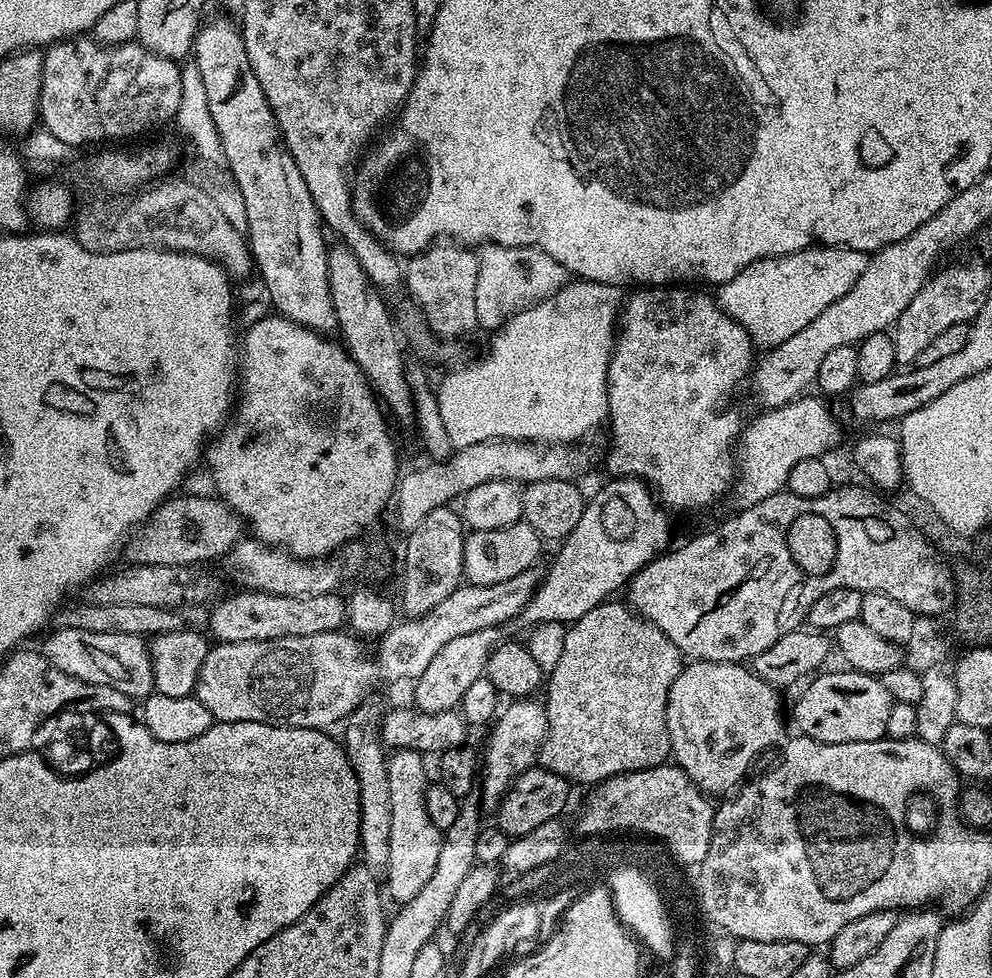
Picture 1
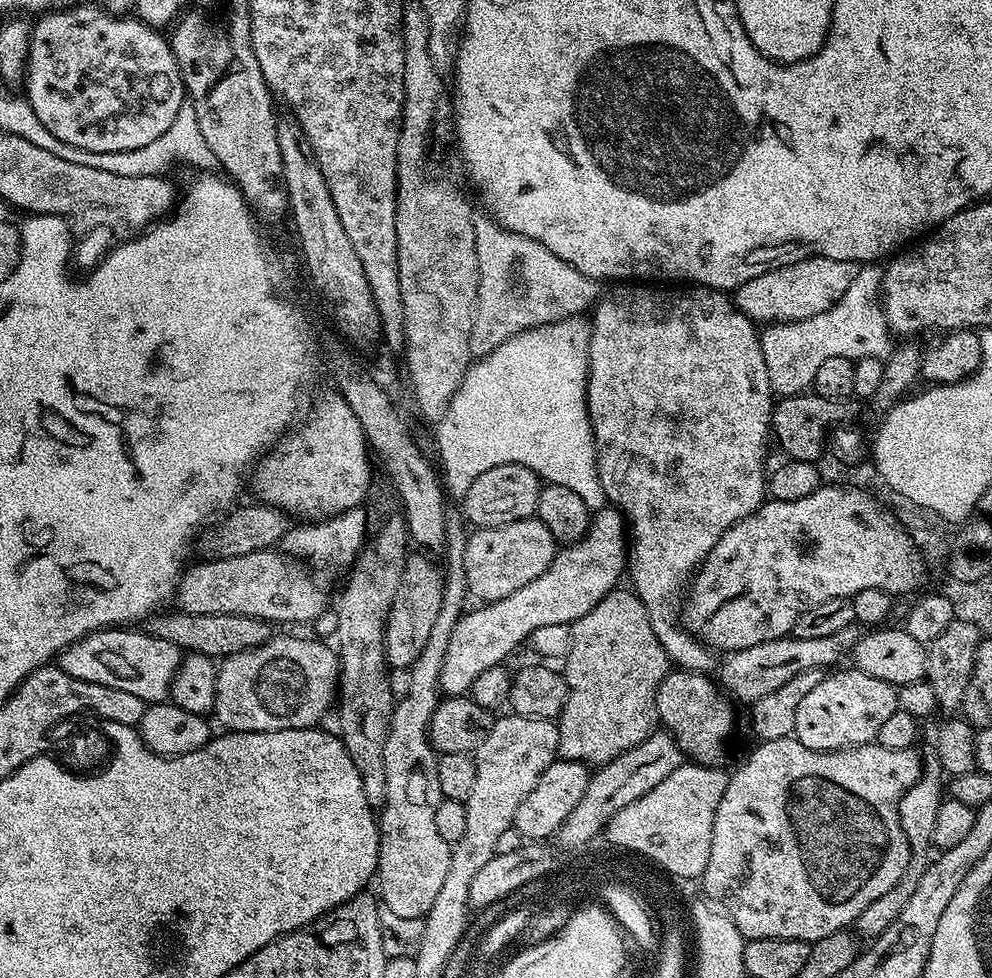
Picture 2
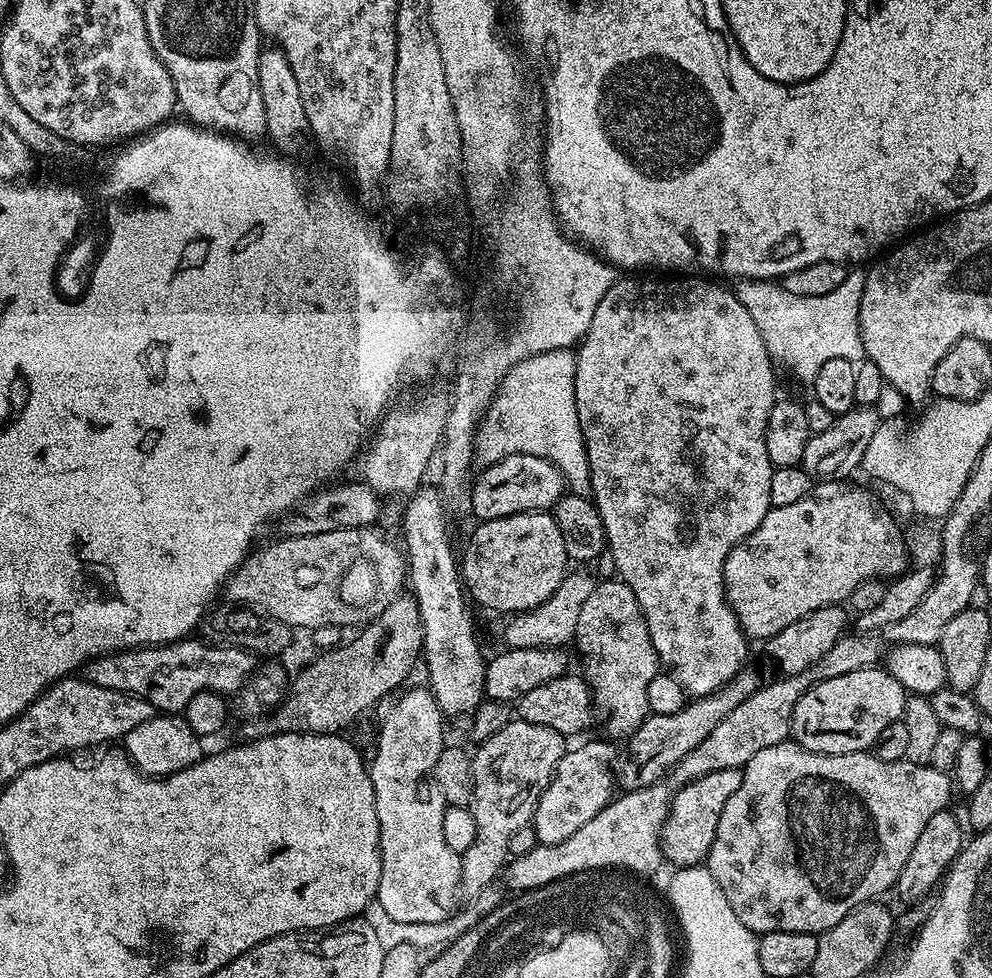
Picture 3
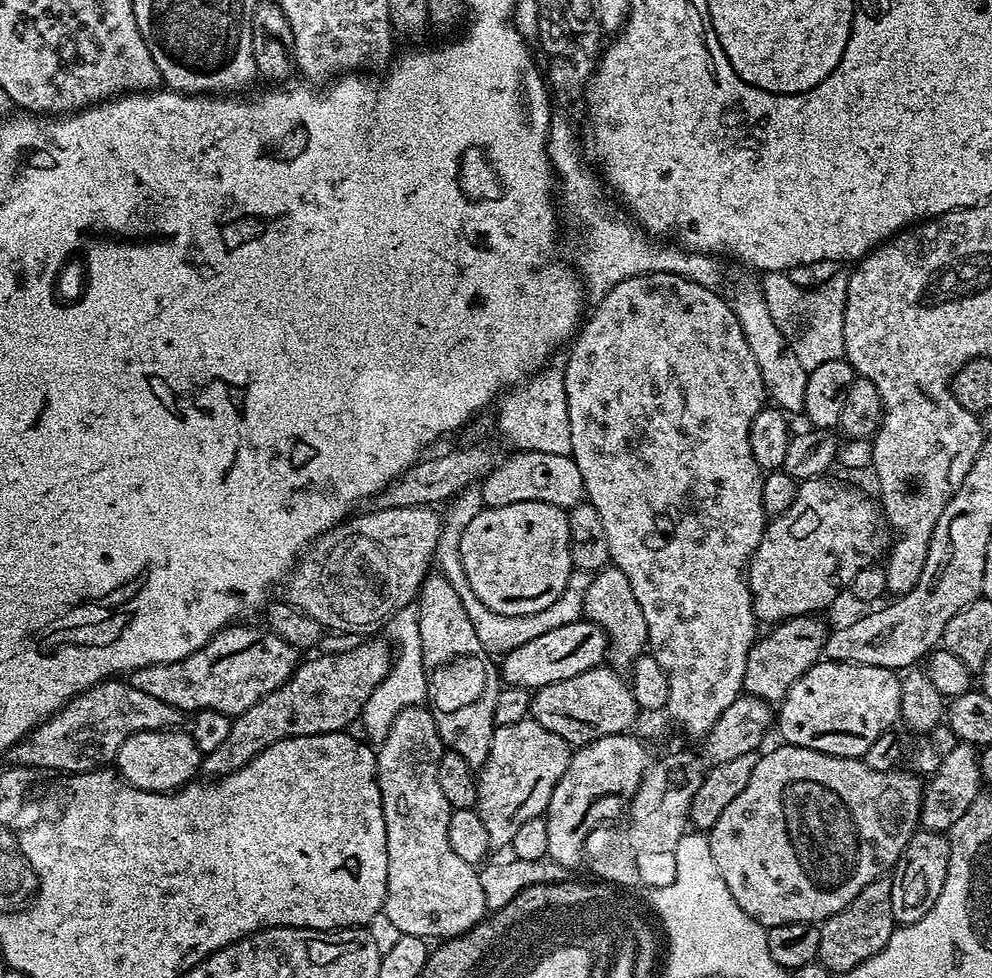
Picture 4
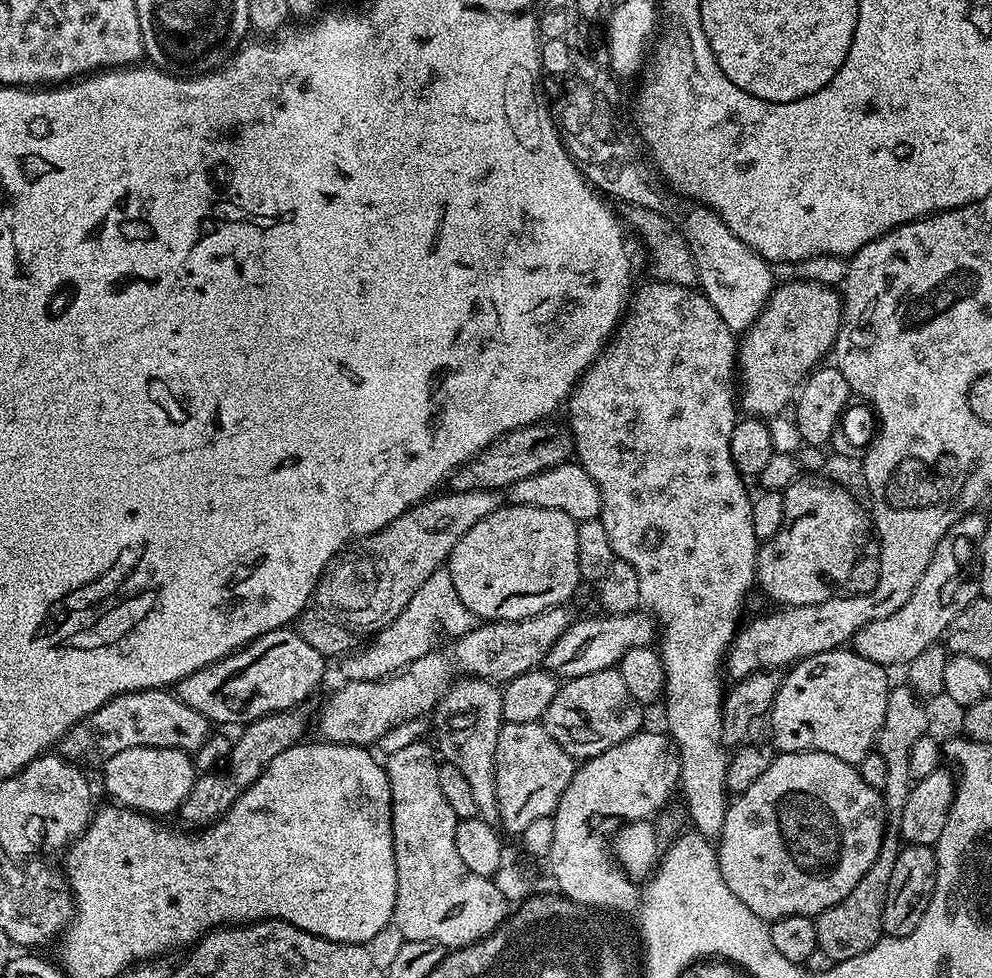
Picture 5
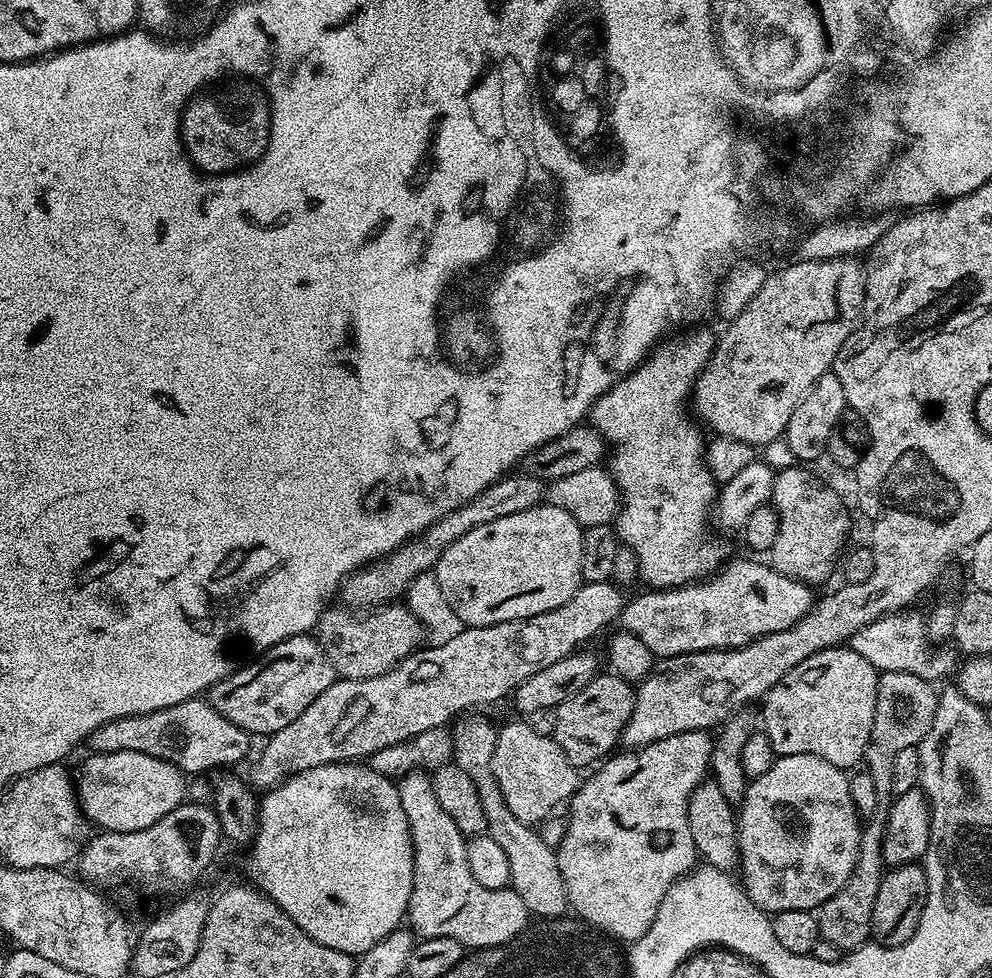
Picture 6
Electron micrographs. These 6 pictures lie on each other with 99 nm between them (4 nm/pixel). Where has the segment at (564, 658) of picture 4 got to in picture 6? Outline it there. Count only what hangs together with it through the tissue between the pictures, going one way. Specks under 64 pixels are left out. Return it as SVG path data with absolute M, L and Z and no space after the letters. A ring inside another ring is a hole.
M748 558L752 560L735 560L729 559L715 574L709 575L707 578L701 578L691 584L686 584L682 588L666 588L663 590L644 590L641 596L636 596L627 601L623 610L618 617L618 624L623 631L632 632L634 638L640 639L642 643L652 652L653 657L663 658L665 656L681 656L682 654L690 654L691 652L709 652L710 650L718 650L723 648L741 648L750 642L754 642L758 638L762 638L766 634L774 634L778 630L786 630L790 626L794 626L794 622L798 622L803 616L808 613L814 603L813 589L802 583L800 580L795 580L789 576L784 576L778 570L774 570L771 563L764 562L759 564L759 559Z

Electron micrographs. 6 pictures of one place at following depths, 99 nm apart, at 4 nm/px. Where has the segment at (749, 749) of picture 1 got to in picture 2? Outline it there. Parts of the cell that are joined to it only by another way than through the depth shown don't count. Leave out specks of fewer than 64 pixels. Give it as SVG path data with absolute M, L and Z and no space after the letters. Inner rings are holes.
M687 670L669 671L656 691L656 715L659 723L675 737L685 757L697 764L716 766L724 756L724 747L728 744L728 735L732 732L732 708L724 701L725 693L718 687L715 679L708 674L693 674Z

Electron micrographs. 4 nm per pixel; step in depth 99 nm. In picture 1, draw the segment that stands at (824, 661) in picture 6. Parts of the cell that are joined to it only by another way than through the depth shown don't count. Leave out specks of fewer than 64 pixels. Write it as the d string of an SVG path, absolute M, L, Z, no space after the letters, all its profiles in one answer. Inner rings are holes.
M843 670L817 675L807 681L808 689L796 700L792 716L803 735L823 744L846 742L874 742L885 739L886 721L890 719L892 695L886 690L883 679L866 672Z

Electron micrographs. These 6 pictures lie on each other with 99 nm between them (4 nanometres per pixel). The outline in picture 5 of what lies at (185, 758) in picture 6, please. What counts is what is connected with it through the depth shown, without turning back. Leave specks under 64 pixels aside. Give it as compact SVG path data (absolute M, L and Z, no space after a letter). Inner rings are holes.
M162 688L141 692L123 692L107 700L94 714L82 718L69 730L58 745L59 755L83 770L99 769L114 754L134 746L177 748L194 754L207 742L210 722L194 706L186 706L179 696Z

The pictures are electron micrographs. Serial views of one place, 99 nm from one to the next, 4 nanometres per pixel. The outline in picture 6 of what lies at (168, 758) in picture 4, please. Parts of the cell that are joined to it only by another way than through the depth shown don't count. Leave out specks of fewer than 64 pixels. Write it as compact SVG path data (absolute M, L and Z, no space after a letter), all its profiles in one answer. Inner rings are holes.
M118 750L117 752L97 752L89 755L89 760L78 772L78 795L80 809L89 821L97 824L97 829L105 832L137 832L146 830L158 822L158 818L166 818L170 810L179 808L186 800L186 776L179 768L162 758L154 758L150 754L138 754L134 750Z

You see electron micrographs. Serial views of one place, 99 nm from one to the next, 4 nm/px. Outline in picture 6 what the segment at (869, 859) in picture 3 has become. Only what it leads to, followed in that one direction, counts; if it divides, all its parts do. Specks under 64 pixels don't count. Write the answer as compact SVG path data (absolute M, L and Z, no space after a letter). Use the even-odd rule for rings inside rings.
M794 754L793 756L781 756L766 770L766 774L755 777L749 783L744 800L738 805L738 842L740 843L740 867L739 875L744 875L742 887L744 893L752 899L752 902L760 907L763 912L775 914L786 910L806 910L811 912L825 904L850 878L854 866L858 862L858 850L860 849L860 833L862 831L862 817L856 811L856 800L852 796L850 786L846 782L846 772L843 768L835 768L830 762L826 762L817 756L810 754Z

